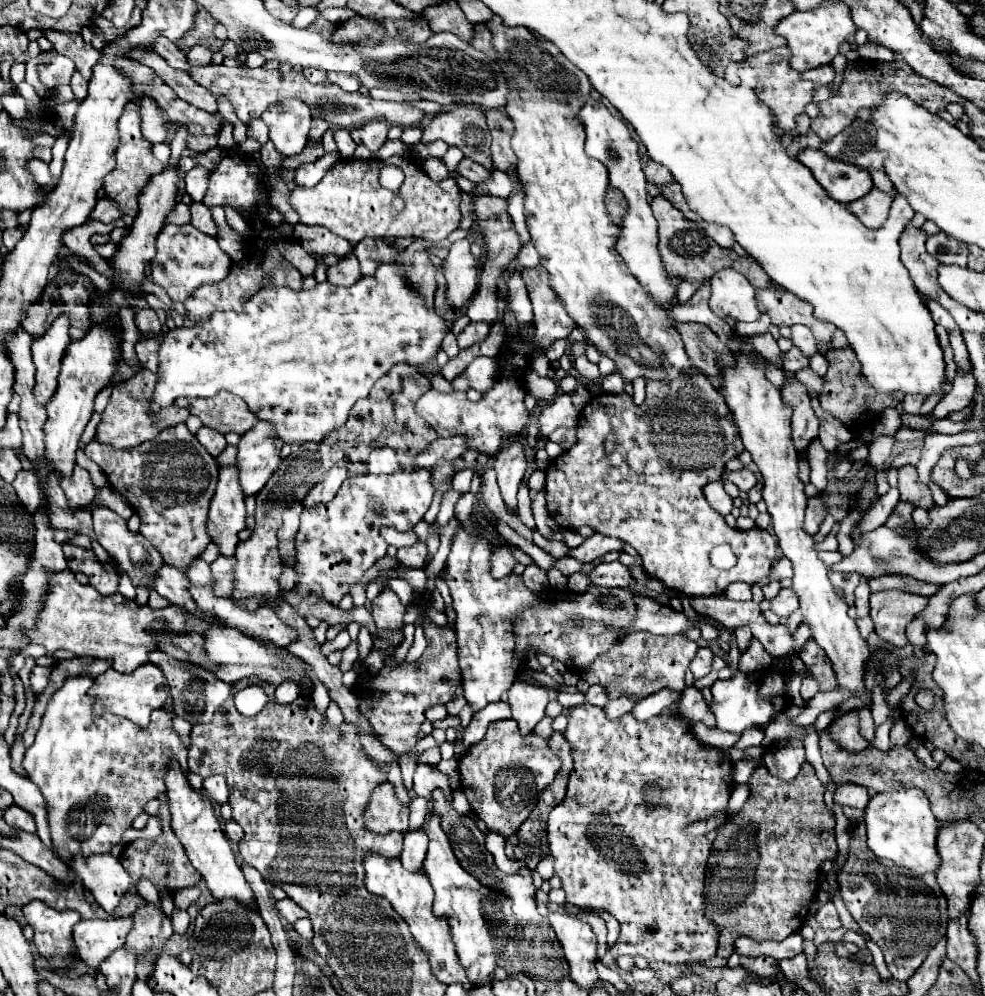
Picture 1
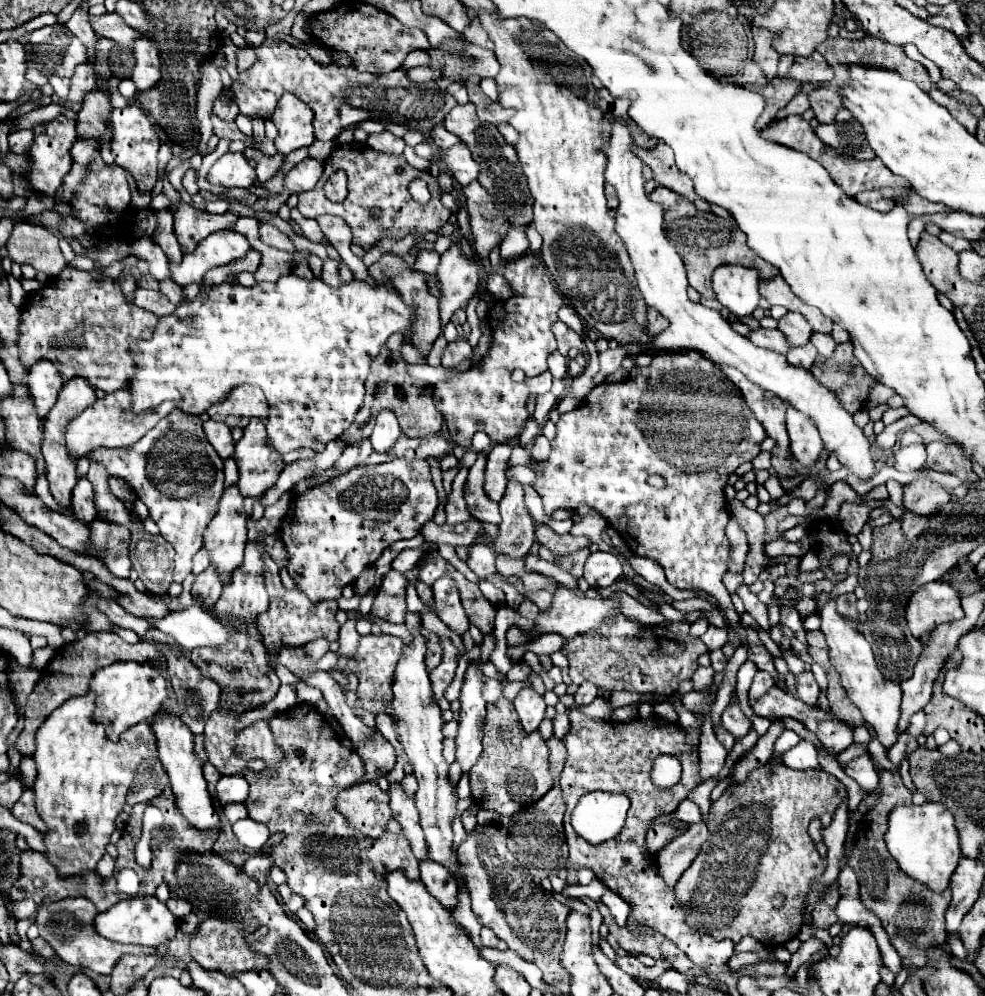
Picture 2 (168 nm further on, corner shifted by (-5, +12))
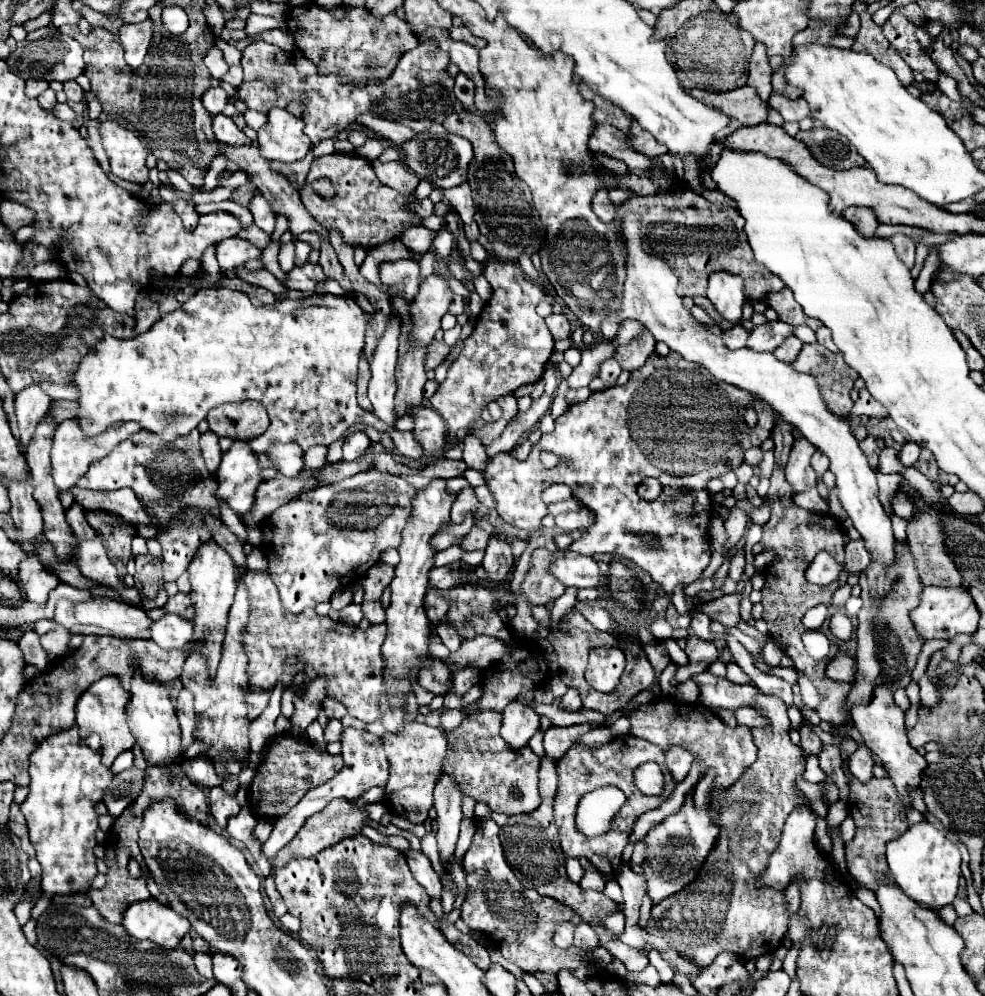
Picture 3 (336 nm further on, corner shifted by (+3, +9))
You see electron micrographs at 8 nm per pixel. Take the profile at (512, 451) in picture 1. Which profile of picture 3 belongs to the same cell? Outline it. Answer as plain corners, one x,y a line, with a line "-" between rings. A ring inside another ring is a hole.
490,538
490,544
486,548
486,556
482,562
482,568
486,570
488,580
496,586
504,584
512,566
514,566
514,560
512,560
510,542
504,538

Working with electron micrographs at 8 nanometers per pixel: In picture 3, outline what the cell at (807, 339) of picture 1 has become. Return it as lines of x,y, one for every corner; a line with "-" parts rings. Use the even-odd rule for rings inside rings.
766,322
762,326
754,326
750,330
750,338
746,340
746,346
750,346
750,350
774,350
776,346
780,346
788,336
792,334
792,326
786,322

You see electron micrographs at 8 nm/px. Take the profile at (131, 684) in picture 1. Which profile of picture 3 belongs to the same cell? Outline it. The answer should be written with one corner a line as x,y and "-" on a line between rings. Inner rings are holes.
106,676
106,678
100,678
98,682
94,682
94,686
90,686
90,690
86,690
86,694
82,694
78,704
76,704
78,734
82,734
82,738
90,736
90,734
100,736
100,740
102,740
102,764
104,766
112,766
112,762
116,760
116,756
120,752
134,748
134,736
130,734
128,724
126,724
128,700
130,700
130,694
120,686
118,678

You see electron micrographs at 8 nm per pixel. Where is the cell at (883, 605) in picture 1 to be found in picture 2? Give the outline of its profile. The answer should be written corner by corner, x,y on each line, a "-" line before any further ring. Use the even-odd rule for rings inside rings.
942,581
928,583
922,591
916,591
906,605
908,629
914,637
934,629
940,623
962,619
962,607
958,591

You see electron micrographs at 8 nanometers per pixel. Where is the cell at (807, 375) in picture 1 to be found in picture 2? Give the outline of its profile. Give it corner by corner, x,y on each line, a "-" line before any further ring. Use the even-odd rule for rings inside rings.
812,343
802,345
802,347
792,347
788,351
788,363
794,365
794,367
808,367
808,369
812,369
816,359
818,359
818,353
816,353
816,347

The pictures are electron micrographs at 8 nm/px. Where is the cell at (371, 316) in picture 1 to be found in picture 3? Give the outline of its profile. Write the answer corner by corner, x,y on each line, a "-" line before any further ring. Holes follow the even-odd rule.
204,288
204,290
198,290
188,302
182,304
182,308
178,308
176,312
170,312
170,314
164,314
148,332
144,334
138,334
134,338
128,338
128,340
120,340
120,338
114,338
114,336
104,336
100,338
96,344
90,346
90,352
80,360
76,372
72,374
72,384
80,390
80,396
76,398
78,402
78,414
76,414
76,420
78,424
82,426
82,432
86,436
96,436
100,432
104,432
110,424
114,422
122,422
122,420
132,420
136,424
140,424
140,428
144,430
150,430
152,434
158,434
160,438
164,438
166,442
172,442
174,438
178,436
186,436
190,430
194,430
198,426
198,422
202,418
206,418
208,410
220,406
220,404
226,404
226,402
242,402
242,400
258,400
260,404
264,404
264,408
268,410
270,414
270,426
266,430
266,434
250,440
250,448
254,452
266,452
268,446
272,442
298,442
302,450
308,450
310,446
314,444
324,444
324,446
330,446
334,440
338,440
342,434
346,434
346,430
358,422
358,420
364,420
368,426
376,428
378,432
386,432
398,454
406,456
406,458
422,458
424,450
422,450
422,444
414,438
412,432
400,432
394,428
394,424
386,424
382,420
378,420
376,416
372,416
370,412
362,410
356,402
356,374
358,374
358,360
360,360
360,352
364,348
364,334
366,334
366,326
370,322
372,314
366,314
354,298
350,296
330,296
330,294
324,294
324,296
308,296
308,298
302,298
302,300
290,300
290,298
278,298
274,304
270,306
254,306
250,302
250,298
242,292
236,292
236,290
228,290
228,288

